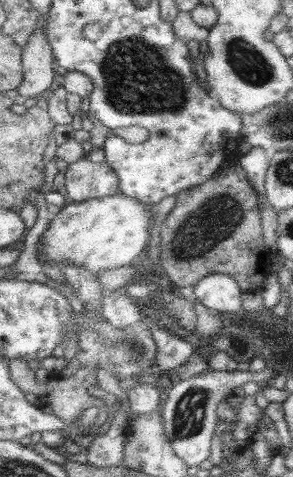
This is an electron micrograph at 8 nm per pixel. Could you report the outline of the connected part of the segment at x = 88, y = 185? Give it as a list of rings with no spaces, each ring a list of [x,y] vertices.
[[[82,159],[65,171],[65,187],[66,195],[75,202],[83,202],[120,193],[120,178],[108,161],[92,163]]]

